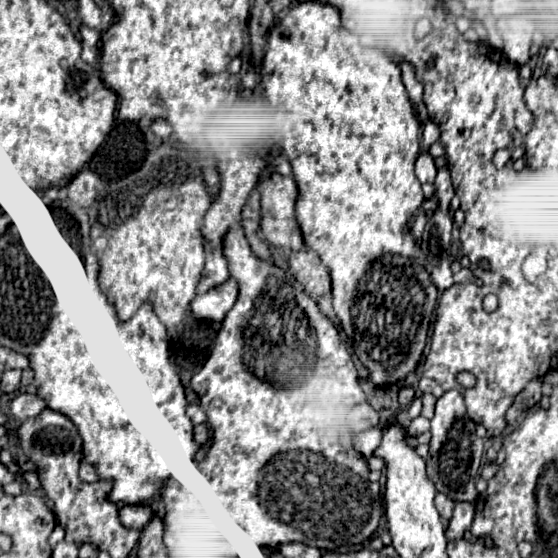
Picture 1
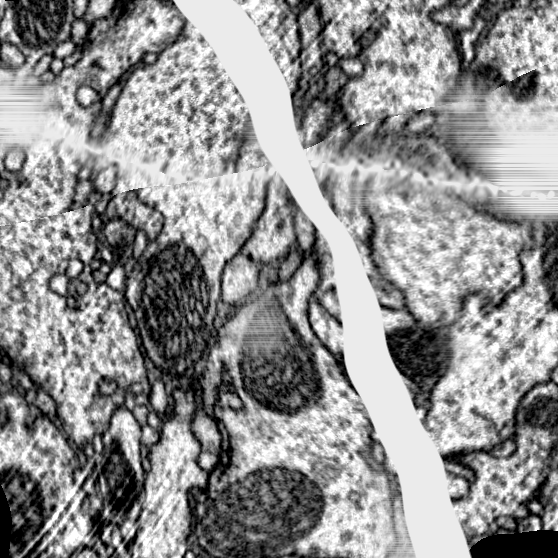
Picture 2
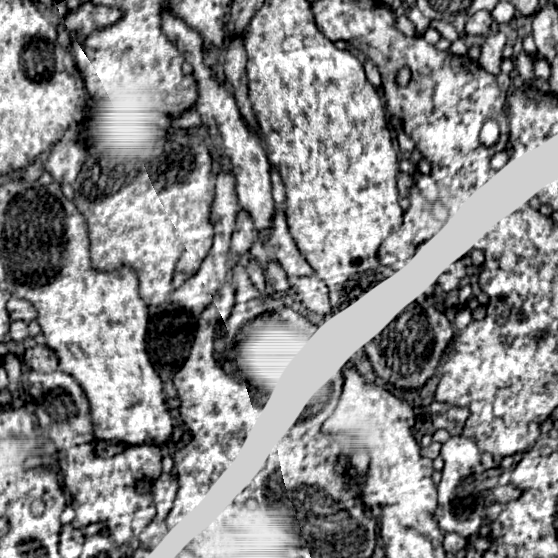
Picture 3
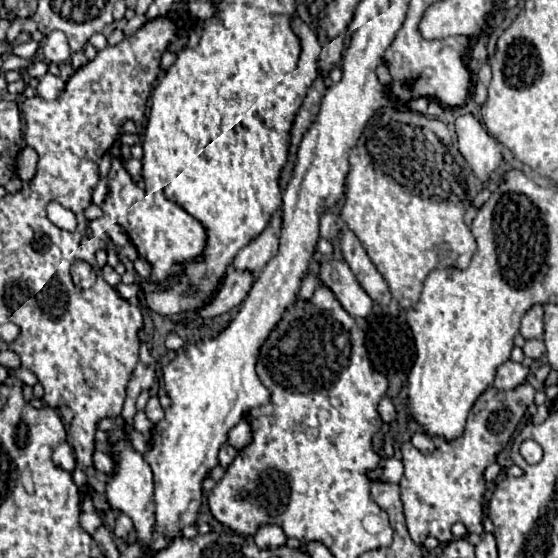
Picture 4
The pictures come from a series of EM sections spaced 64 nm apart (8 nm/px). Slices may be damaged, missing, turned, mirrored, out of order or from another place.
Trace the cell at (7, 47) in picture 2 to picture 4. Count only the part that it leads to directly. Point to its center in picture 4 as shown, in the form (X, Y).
(57, 51)

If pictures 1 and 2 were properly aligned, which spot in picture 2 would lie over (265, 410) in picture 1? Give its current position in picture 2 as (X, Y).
(302, 433)

